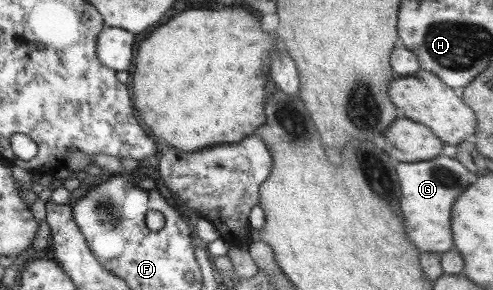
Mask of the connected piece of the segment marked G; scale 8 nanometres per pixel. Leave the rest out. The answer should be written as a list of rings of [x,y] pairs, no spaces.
[[[440,156],[429,161],[417,163],[397,163],[396,172],[401,185],[401,213],[405,215],[404,227],[408,229],[408,239],[421,249],[421,252],[431,251],[443,255],[453,249],[451,237],[453,203],[471,183],[477,182],[477,175],[468,170],[468,166],[456,158]]]

